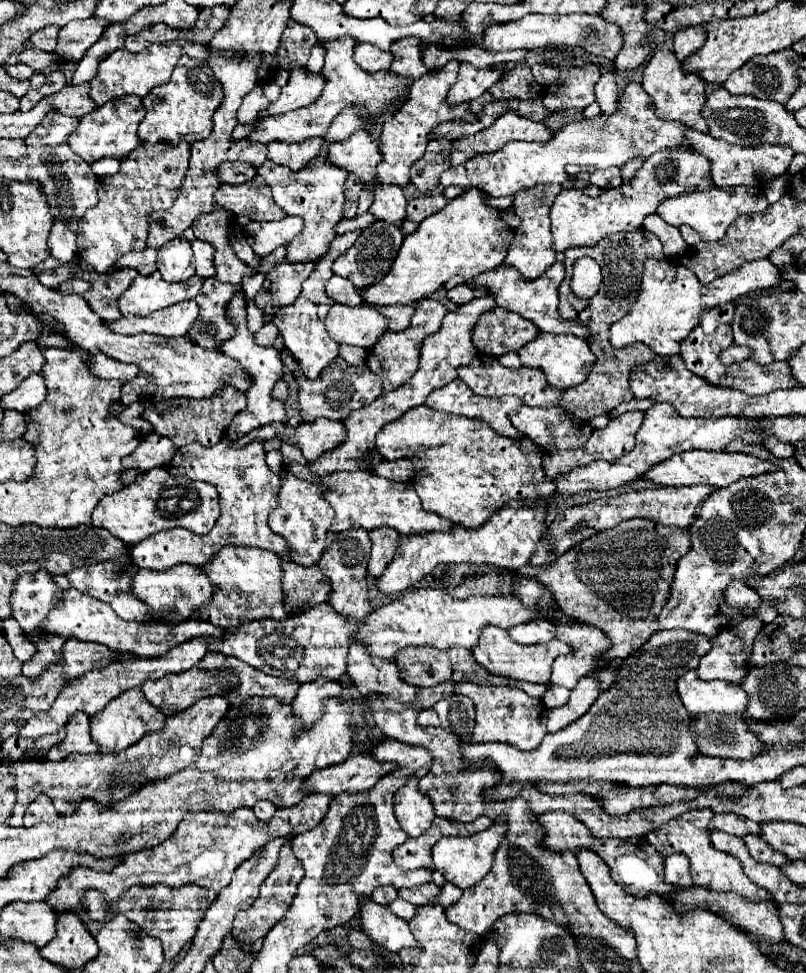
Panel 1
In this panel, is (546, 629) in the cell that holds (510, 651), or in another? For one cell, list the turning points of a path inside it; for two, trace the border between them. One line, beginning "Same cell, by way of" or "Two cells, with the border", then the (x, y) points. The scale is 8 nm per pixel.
Two cells, with the border (508, 630), (511, 639), (521, 645), (548, 643), (557, 638)

